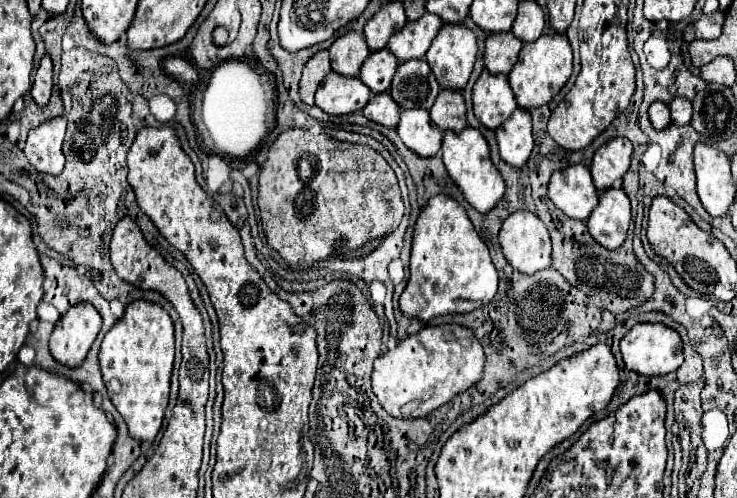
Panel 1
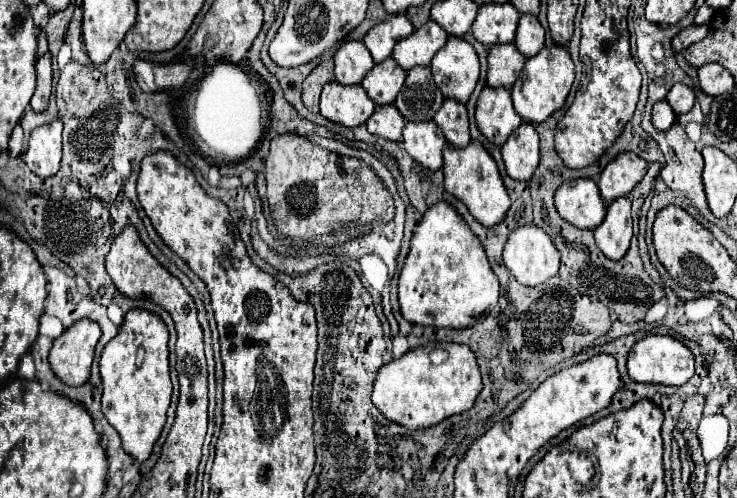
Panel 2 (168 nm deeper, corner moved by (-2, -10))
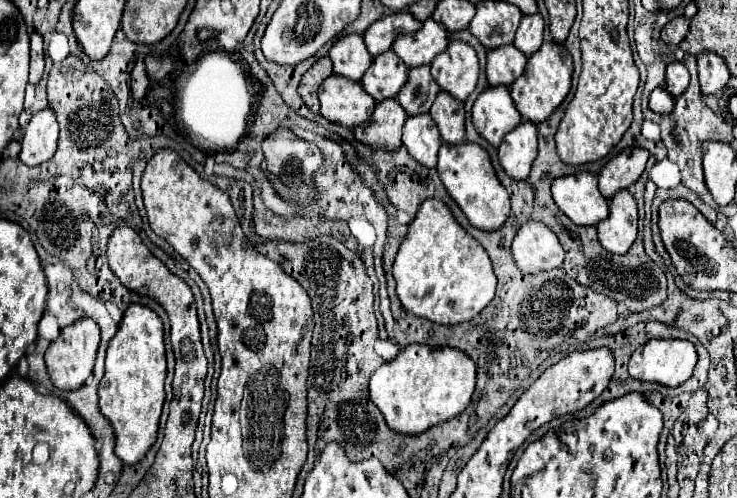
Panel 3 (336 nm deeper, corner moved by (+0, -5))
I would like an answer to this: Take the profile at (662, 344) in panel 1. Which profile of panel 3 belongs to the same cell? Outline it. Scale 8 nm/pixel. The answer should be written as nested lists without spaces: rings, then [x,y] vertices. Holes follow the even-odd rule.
[[[650,339],[630,359],[630,375],[640,381],[678,387],[690,379],[696,365],[696,349],[684,339]]]

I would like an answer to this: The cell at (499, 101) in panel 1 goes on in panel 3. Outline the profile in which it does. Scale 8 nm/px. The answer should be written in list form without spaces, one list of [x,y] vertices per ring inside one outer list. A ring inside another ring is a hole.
[[[498,85],[498,87],[486,87],[478,95],[472,107],[472,121],[476,131],[490,145],[498,147],[504,135],[522,121],[522,115],[514,107],[508,87]]]

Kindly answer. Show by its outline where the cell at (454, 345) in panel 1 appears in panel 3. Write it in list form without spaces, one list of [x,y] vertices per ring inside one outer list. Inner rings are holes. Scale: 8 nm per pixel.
[[[408,345],[372,373],[370,399],[382,411],[390,429],[416,435],[462,413],[472,399],[474,385],[476,363],[460,349]]]

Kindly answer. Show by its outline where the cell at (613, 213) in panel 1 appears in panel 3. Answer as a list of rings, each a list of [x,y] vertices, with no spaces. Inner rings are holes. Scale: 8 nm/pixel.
[[[618,191],[610,199],[610,215],[596,225],[602,247],[610,253],[624,255],[636,241],[638,209],[630,191]]]

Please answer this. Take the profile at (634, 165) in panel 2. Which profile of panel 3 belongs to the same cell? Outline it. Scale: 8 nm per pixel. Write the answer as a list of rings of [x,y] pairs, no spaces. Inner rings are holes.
[[[630,147],[612,157],[598,175],[598,189],[602,197],[612,199],[616,191],[628,189],[644,171],[650,153],[642,147]]]

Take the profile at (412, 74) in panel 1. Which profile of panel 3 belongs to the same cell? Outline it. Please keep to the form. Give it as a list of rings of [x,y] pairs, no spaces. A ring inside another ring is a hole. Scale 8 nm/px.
[[[412,67],[408,71],[406,85],[398,91],[396,99],[408,115],[422,115],[428,113],[436,95],[440,93],[438,83],[430,75],[430,67]]]

